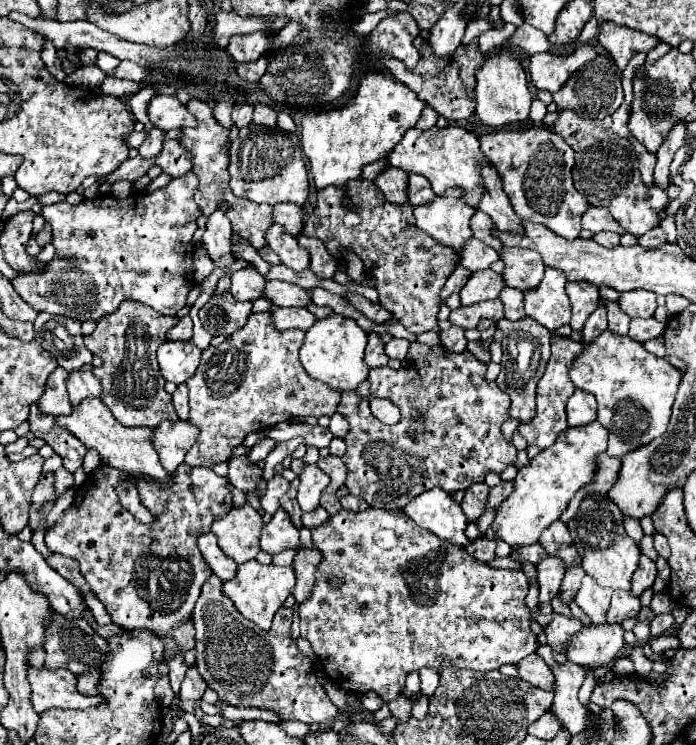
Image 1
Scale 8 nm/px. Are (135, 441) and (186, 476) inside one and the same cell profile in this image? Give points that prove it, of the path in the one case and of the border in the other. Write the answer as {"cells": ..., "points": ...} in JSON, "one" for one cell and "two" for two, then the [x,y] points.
{"cells":"two","points":[[105,464],[117,470],[125,471],[136,479],[150,477],[150,481],[158,483],[160,487],[171,487],[175,483],[174,474]]}

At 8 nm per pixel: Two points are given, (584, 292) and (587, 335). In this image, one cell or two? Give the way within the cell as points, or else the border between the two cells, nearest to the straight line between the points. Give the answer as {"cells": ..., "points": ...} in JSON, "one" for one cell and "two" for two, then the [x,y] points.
{"cells":"two","points":[[581,331],[584,328],[585,322],[588,320],[588,317],[590,317],[590,315],[592,315],[592,313],[598,308],[598,303],[602,299]]}

